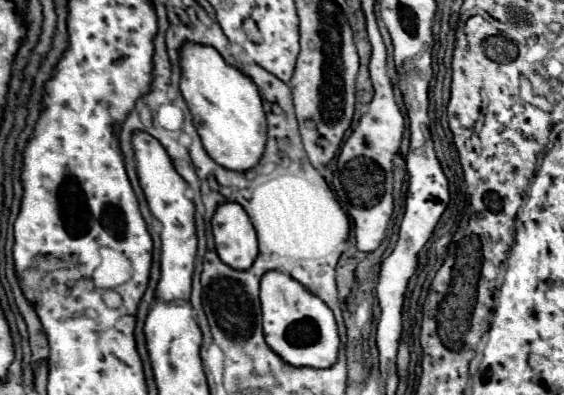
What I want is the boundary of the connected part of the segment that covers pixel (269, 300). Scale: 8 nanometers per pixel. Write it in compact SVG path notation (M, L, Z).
M268 270L260 280L262 326L266 344L292 366L330 368L338 356L338 330L332 310L314 292L280 270Z

